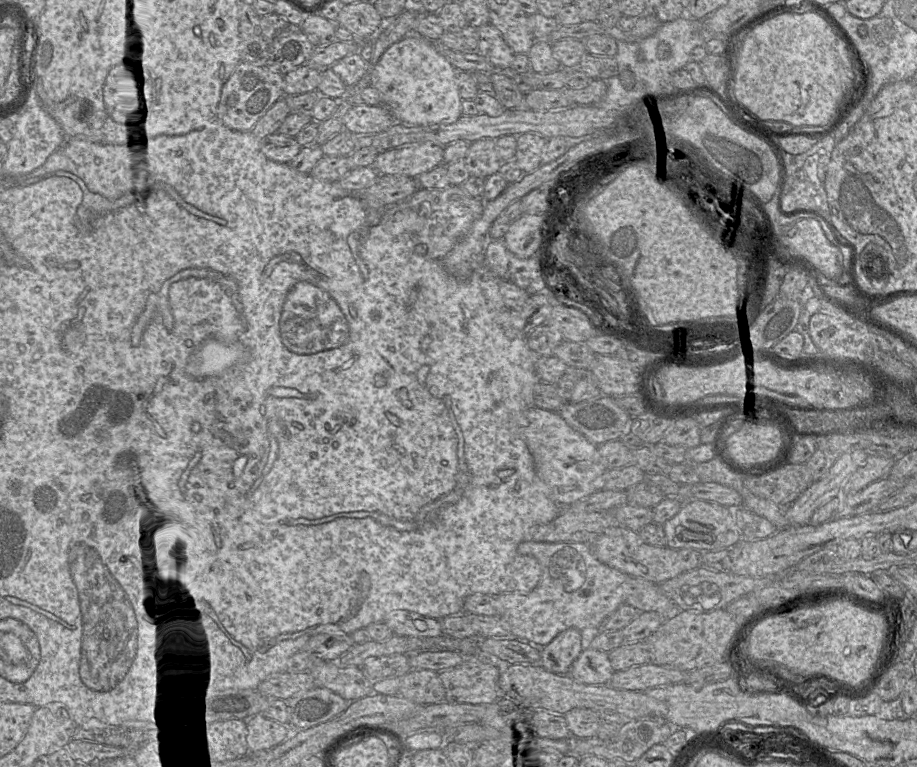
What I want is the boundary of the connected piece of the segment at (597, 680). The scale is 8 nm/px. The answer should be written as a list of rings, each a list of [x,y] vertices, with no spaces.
[[[585,647],[568,674],[584,684],[602,685],[609,684],[614,672],[607,652]]]

